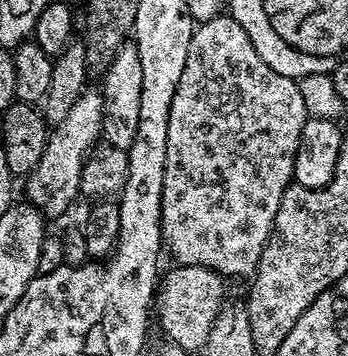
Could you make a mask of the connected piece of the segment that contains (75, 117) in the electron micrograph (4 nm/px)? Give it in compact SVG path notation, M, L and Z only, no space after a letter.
M86 88L67 117L48 130L43 157L28 177L24 178L24 200L46 218L63 216L68 211L69 204L78 200L81 192L81 162L85 160L90 146L102 136L103 99L101 93L96 88L93 89Z

